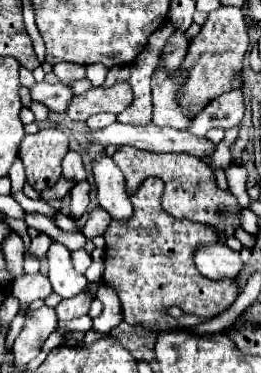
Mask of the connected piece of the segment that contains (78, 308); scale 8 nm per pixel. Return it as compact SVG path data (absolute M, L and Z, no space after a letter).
M71 297L71 299L63 299L55 311L59 319L75 319L75 317L83 317L87 315L89 307L91 307L91 297Z

